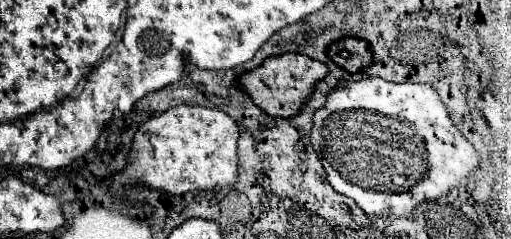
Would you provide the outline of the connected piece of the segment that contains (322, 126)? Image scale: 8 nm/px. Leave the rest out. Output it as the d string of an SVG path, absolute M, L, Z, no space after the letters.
M358 80L348 82L346 88L334 90L326 106L314 112L312 146L320 148L320 162L328 172L332 188L352 198L368 216L378 218L400 216L414 220L418 204L430 198L442 198L452 188L458 188L464 178L472 176L482 160L478 150L452 122L436 88L412 82L394 84L388 80Z

